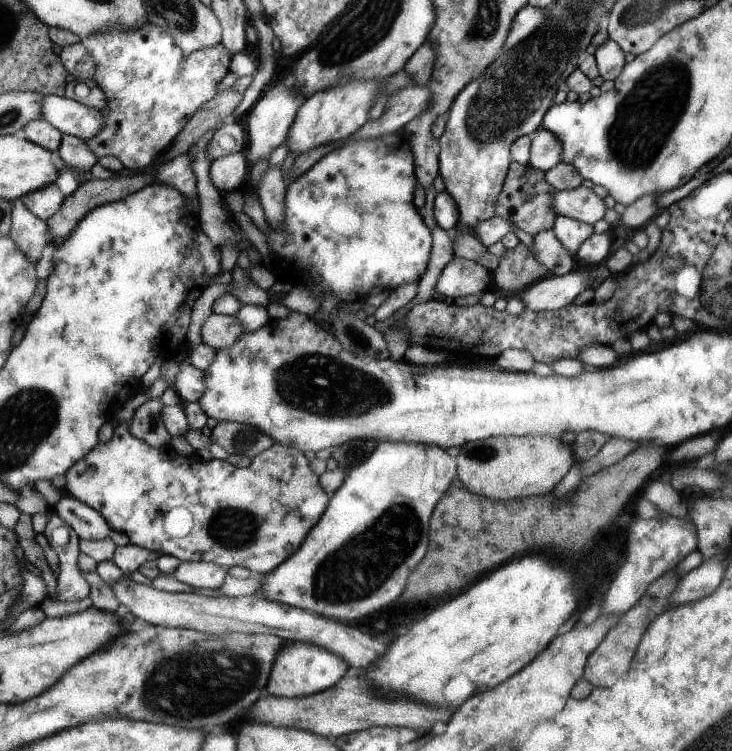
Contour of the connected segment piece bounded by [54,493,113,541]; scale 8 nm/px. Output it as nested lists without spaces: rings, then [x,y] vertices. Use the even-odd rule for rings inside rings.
[[[65,493],[56,504],[55,512],[75,529],[80,538],[88,541],[100,541],[111,535],[113,530],[109,521],[91,505],[85,504]]]

